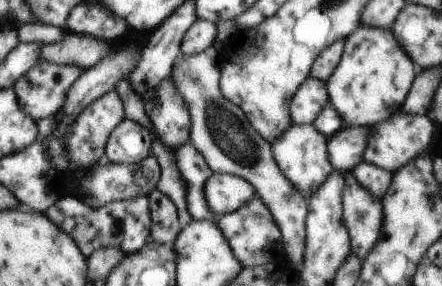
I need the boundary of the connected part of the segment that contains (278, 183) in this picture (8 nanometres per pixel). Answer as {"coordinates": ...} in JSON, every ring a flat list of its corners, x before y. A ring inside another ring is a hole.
{"coordinates":[[214,47,204,50,204,52,196,53,194,60,192,56,187,54,180,54,172,68,170,76,176,90,179,91,180,96,183,96,184,102,191,116,190,142,203,154,206,164,214,173,232,173,239,177,245,178,254,187,255,194,262,200,262,202,271,210,272,216,279,226,281,232,281,241,283,248,289,260,296,264,296,268,302,266,302,258,304,256,306,231,305,220,307,217,307,203,305,198,292,186,287,178,282,174,282,171,277,167,271,144,267,143,264,138,256,132,248,118,244,116,242,110,238,110,236,104,226,102,226,98,222,96,218,84,220,84,220,58]]}

